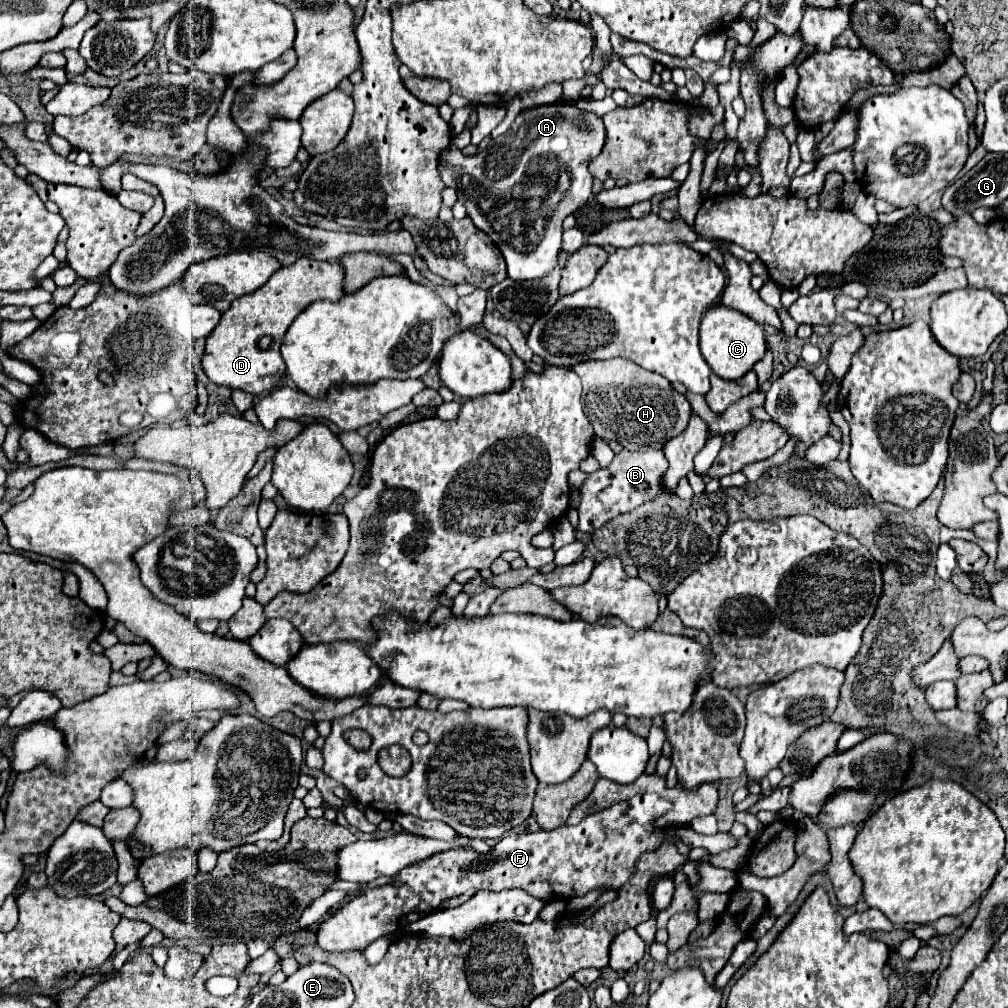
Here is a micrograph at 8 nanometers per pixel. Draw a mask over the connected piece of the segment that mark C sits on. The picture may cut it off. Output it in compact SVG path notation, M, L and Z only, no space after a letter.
M714 305L712 309L708 309L700 323L700 351L716 375L720 375L722 379L740 379L754 367L756 361L762 359L766 351L764 329L736 309Z

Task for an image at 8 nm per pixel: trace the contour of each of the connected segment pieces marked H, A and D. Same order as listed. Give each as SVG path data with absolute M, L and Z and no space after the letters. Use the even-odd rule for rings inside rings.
M608 359L608 361L582 361L574 365L572 371L582 379L582 405L590 419L594 433L604 441L618 441L624 449L662 449L672 437L680 435L692 417L688 399L672 389L666 377L652 371L640 369L628 359Z
M562 101L526 109L516 117L512 127L504 135L492 139L488 149L472 157L464 155L454 145L456 135L458 131L450 133L448 149L440 153L438 171L444 185L456 189L458 201L466 205L466 211L472 217L474 225L484 233L488 233L488 237L498 245L498 249L506 259L510 279L532 281L546 277L548 273L552 273L558 261L562 221L572 211L582 207L592 195L592 173L588 165L594 157L600 155L600 149L604 147L606 141L602 117L592 111L578 109L574 103ZM538 155L554 155L556 161L570 173L570 187L562 195L562 201L550 213L540 215L544 217L544 223L538 225L536 233L532 215L522 217L522 213L514 213L514 205L508 205L506 201L512 189L522 181L526 181L530 161L536 159Z
M300 259L290 267L280 267L268 283L254 293L232 301L230 309L222 313L220 323L206 339L202 369L208 379L220 387L242 389L252 395L262 395L264 391L278 387L286 373L286 365L280 355L284 333L312 301L338 301L344 295L342 279L344 269L338 263Z

